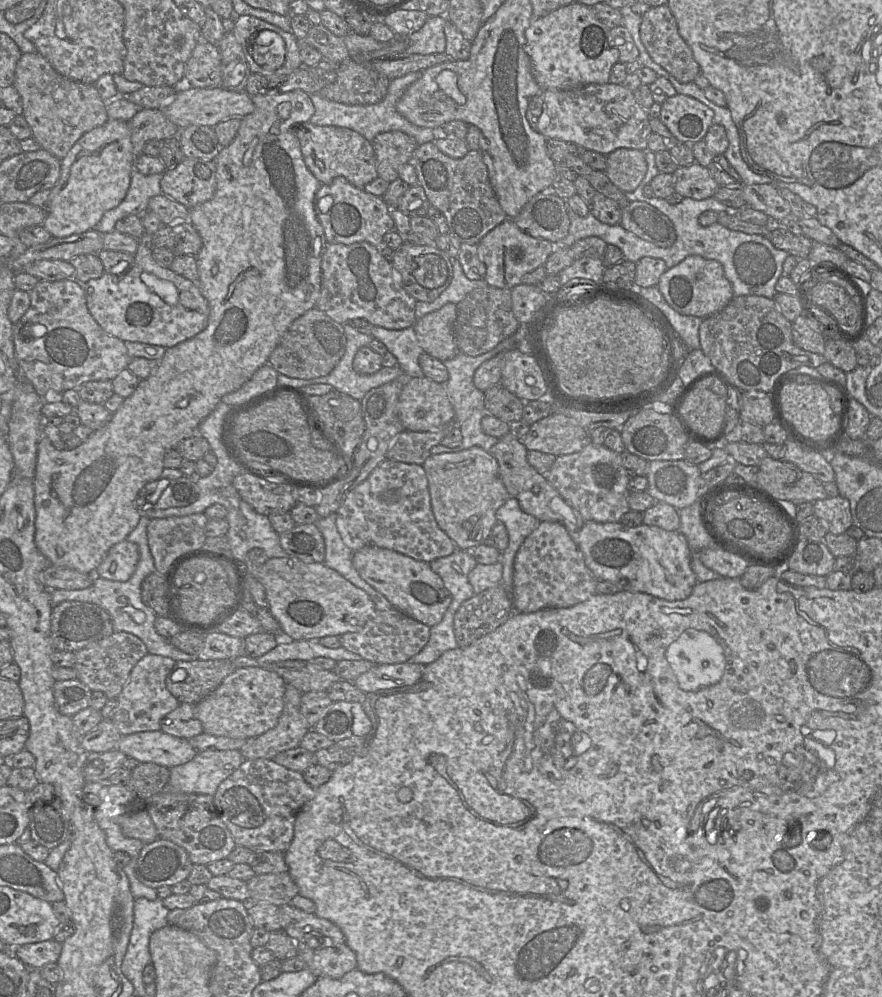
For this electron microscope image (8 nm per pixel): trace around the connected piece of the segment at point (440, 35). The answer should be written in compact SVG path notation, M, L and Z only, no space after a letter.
M429 16L426 23L418 31L407 37L397 37L408 39L408 48L402 53L422 55L445 53L444 27L446 23L446 16Z

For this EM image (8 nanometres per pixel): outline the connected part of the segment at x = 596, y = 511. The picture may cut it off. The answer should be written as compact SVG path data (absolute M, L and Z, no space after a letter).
M589 441L579 452L557 456L545 477L563 499L573 509L577 510L585 520L600 523L620 522L621 517L630 510L628 505L630 493L628 483L631 477L622 465L621 453L607 448L604 444L595 445Z

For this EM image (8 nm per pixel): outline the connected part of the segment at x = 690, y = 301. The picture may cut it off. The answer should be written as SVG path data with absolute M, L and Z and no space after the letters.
M698 255L688 256L667 269L661 275L657 287L666 302L678 313L702 319L723 310L734 297L732 285L725 276L722 264Z

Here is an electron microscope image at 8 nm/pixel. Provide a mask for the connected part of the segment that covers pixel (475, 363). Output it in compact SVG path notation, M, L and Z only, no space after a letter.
M511 336L500 342L492 350L483 353L479 356L469 356L462 352L459 352L454 358L442 361L449 373L449 379L445 383L446 392L450 399L450 402L455 412L455 422L457 427L460 428L462 433L461 445L449 448L441 443L431 448L431 454L459 452L465 449L469 449L473 446L479 446L487 452L490 452L492 447L498 442L498 438L487 435L481 427L482 418L487 414L487 410L484 403L484 392L476 388L473 382L474 373L477 368L485 361L496 356L498 353L504 353L514 348L514 341L511 340Z

